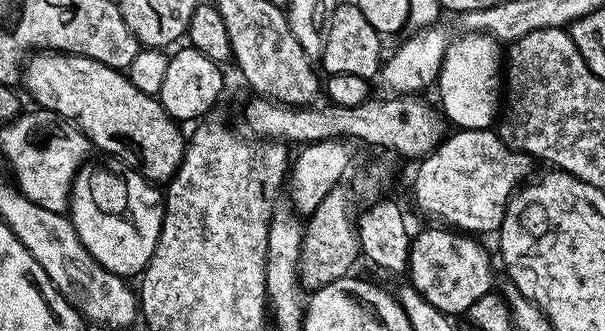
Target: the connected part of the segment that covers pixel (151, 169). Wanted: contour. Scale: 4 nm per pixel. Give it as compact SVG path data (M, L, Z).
M39 50L26 61L21 73L27 92L40 104L40 109L55 112L69 124L75 125L92 145L116 156L120 165L139 172L149 182L170 182L183 161L185 136L179 133L180 125L171 119L156 97L145 94L133 86L130 75L118 68L110 68L93 58L71 56L67 52Z

